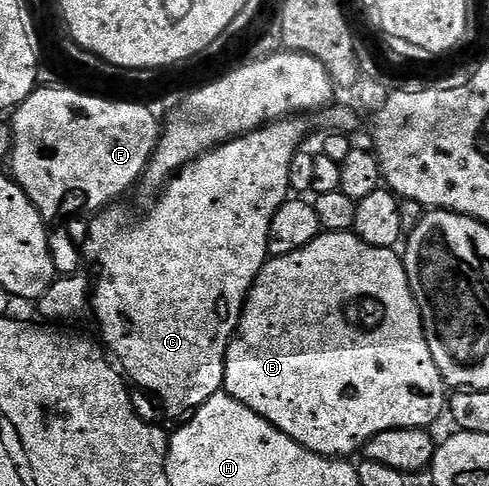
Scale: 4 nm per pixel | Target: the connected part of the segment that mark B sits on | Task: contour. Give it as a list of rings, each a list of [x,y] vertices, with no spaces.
[[[353,231],[322,232],[311,244],[292,254],[270,256],[267,259],[252,290],[246,295],[246,305],[242,308],[242,317],[226,351],[222,386],[229,396],[236,398],[236,402],[244,402],[244,406],[248,406],[248,410],[256,410],[256,414],[260,414],[260,418],[272,422],[272,426],[276,426],[276,430],[288,434],[288,438],[300,442],[300,446],[321,456],[335,458],[350,458],[353,457],[353,452],[361,453],[370,439],[384,430],[393,428],[429,429],[430,424],[436,423],[441,416],[444,416],[448,408],[448,385],[442,381],[440,370],[432,358],[432,350],[428,350],[422,315],[410,289],[403,257],[393,248],[368,246],[368,242],[355,236]]]

